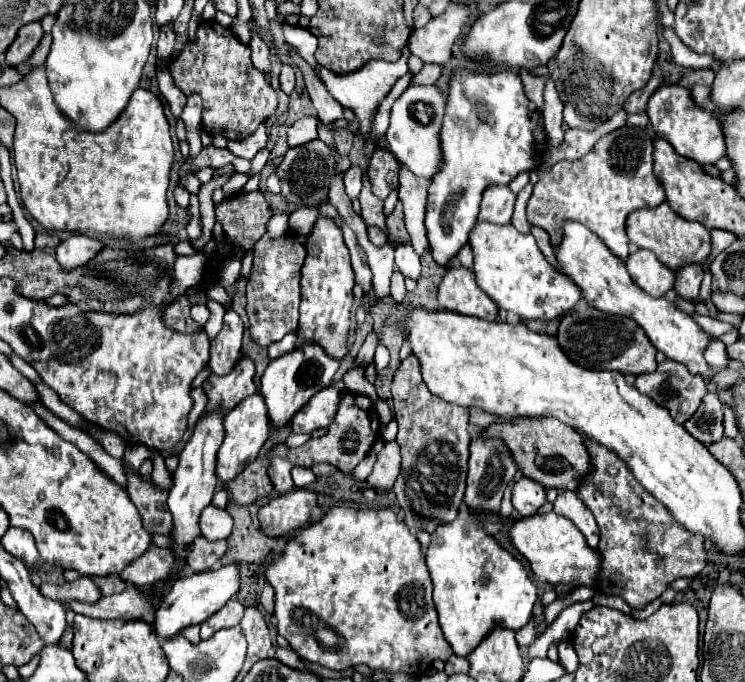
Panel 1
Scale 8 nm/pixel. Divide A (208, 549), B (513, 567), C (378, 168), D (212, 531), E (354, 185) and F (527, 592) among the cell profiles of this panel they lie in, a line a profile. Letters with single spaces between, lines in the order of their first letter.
A
B F
C
D
E

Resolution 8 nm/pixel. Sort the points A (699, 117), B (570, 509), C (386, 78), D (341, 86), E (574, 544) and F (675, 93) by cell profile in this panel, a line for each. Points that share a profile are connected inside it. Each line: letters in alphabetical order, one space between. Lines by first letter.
A F
B
C D
E

